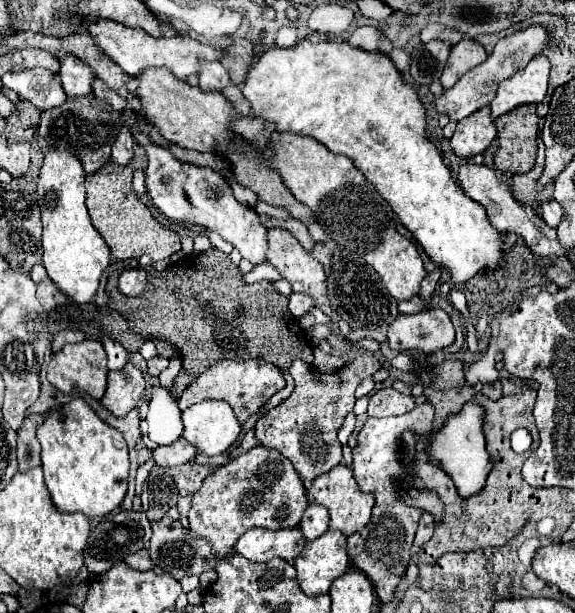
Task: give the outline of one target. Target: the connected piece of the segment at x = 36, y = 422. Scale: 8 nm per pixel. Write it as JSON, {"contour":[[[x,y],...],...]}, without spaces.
{"contour":[[[27,415],[25,421],[19,427],[19,439],[17,439],[17,459],[19,459],[19,471],[29,471],[33,467],[41,465],[39,451],[41,445],[35,437],[35,431],[43,425],[45,417],[43,415]]]}

